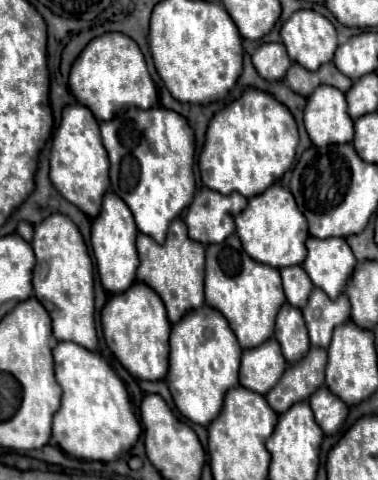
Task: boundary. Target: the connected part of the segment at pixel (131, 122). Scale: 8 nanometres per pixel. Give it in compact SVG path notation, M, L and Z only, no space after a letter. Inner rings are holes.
M155 106L151 110L127 110L109 122L101 122L101 138L111 162L111 190L129 206L139 232L163 244L171 220L181 216L193 200L193 130L177 112Z

